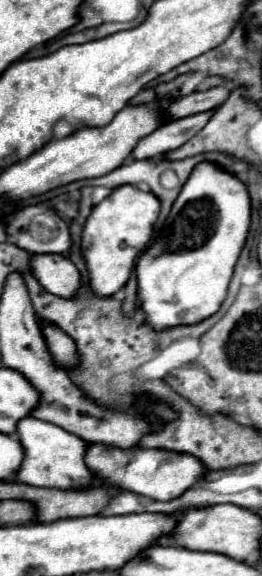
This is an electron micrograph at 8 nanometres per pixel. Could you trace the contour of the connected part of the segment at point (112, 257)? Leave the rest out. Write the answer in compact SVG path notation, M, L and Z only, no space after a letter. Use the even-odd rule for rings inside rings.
M135 186L115 188L101 204L97 204L81 232L81 252L89 270L89 290L97 296L113 296L125 286L135 266L137 254L147 246L153 234L153 224L161 210L161 202L149 192L141 192Z

